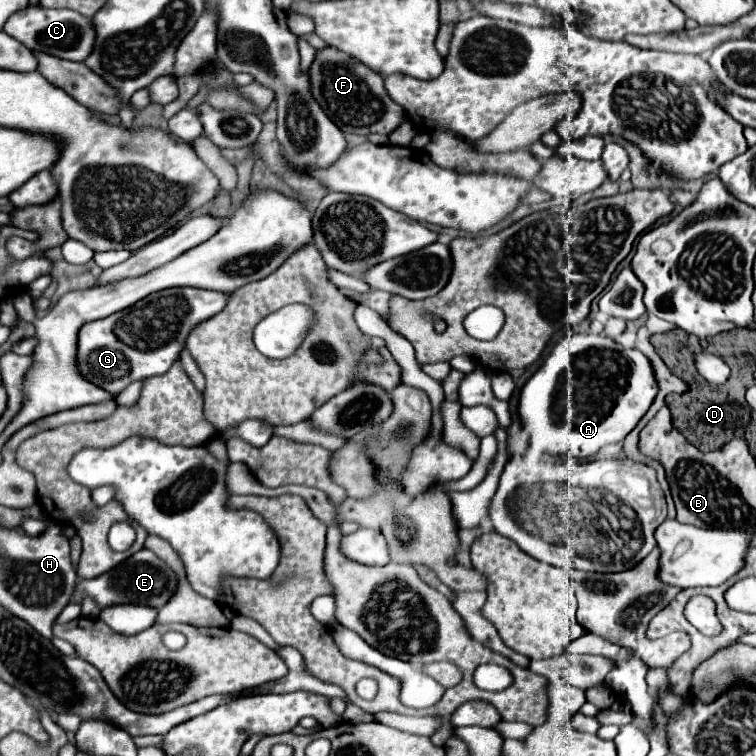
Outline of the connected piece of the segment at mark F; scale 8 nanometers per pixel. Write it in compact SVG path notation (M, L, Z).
M324 46L316 52L316 58L308 70L310 92L314 100L322 106L326 116L342 130L350 134L392 134L404 120L406 112L398 106L384 88L382 74L374 74L356 58L342 54L342 50L334 50L334 46Z

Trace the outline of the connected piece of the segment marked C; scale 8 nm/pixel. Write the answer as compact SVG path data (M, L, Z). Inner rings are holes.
M28 6L8 18L4 24L4 32L22 42L30 50L40 50L64 60L72 62L84 62L90 56L90 50L94 50L94 24L86 16L68 10L68 8L56 8L48 10L42 6Z

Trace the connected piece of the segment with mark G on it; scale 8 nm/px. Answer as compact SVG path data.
M170 288L142 298L134 306L82 326L78 334L78 368L84 378L110 394L120 394L128 384L160 376L180 358L190 330L226 306L228 294L200 288Z

